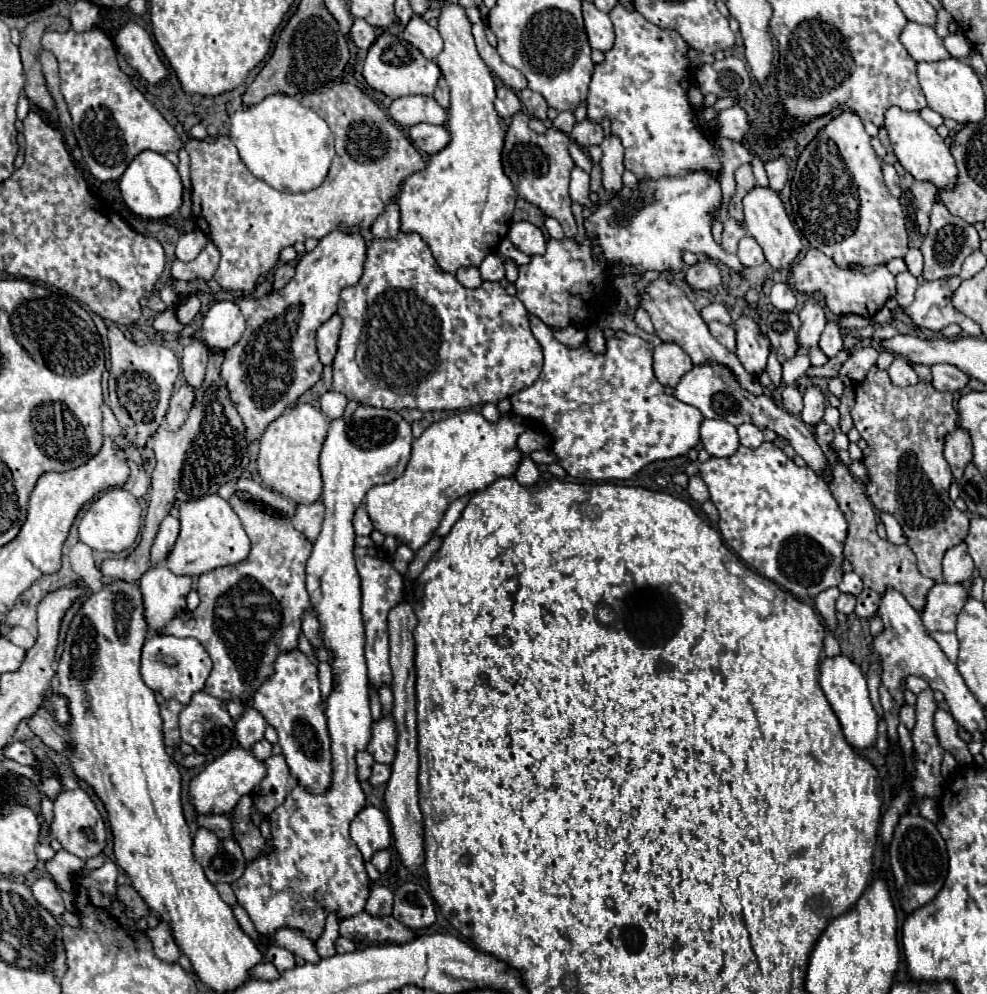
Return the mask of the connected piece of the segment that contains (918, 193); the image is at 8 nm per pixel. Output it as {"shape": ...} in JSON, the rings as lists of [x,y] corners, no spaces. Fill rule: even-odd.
{"shape":[[[898,162],[894,166],[900,174],[900,188],[904,192],[900,196],[900,204],[906,214],[906,230],[910,236],[910,246],[918,248],[926,236],[930,222],[930,208],[936,202],[938,188],[928,180],[924,182],[914,180]]]}

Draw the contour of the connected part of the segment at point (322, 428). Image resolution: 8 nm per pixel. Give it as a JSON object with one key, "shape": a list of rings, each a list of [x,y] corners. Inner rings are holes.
{"shape":[[[298,404],[276,418],[260,438],[258,474],[262,482],[296,504],[312,504],[322,494],[318,456],[328,432],[328,418],[312,404]]]}

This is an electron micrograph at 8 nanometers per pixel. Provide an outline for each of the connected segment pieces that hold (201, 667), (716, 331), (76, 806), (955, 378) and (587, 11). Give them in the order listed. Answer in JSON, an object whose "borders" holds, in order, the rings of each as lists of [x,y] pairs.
{"borders":[[[[156,634],[144,642],[142,668],[140,668],[142,680],[146,682],[146,686],[150,686],[154,692],[160,692],[164,698],[174,698],[186,706],[192,694],[204,688],[210,670],[212,660],[208,660],[208,654],[204,652],[204,648],[200,648],[200,642],[194,638]]],[[[708,322],[710,334],[730,352],[736,350],[736,336],[734,336],[734,326],[726,326],[722,322]]],[[[82,788],[60,792],[56,796],[56,800],[54,800],[54,818],[50,822],[50,832],[62,844],[64,850],[68,850],[70,854],[74,854],[82,860],[98,856],[106,846],[104,820],[100,816],[98,808],[94,806],[92,798]]],[[[934,364],[932,366],[932,386],[940,392],[956,392],[968,384],[968,376],[952,364]]],[[[582,2],[584,26],[592,48],[606,52],[614,44],[614,28],[606,12],[600,12],[592,2]]]]}

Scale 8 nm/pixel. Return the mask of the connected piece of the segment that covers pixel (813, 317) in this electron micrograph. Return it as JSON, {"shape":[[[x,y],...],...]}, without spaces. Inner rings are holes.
{"shape":[[[808,300],[798,316],[800,316],[800,330],[796,334],[798,340],[796,354],[808,354],[812,346],[818,346],[820,334],[826,326],[824,306],[818,304],[816,300]]]}

